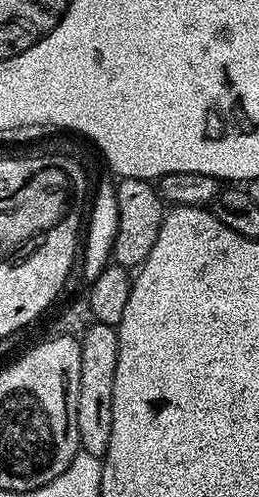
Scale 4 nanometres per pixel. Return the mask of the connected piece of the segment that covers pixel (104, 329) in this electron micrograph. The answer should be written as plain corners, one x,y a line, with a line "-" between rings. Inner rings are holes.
94,323
79,337
81,370
79,371
79,399
77,400
77,426
81,449
104,458
111,443
111,411
115,391
115,371
119,363
119,339
112,325

